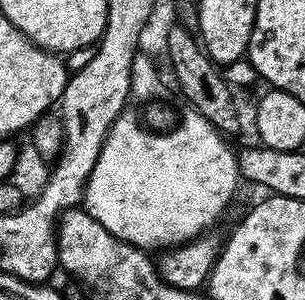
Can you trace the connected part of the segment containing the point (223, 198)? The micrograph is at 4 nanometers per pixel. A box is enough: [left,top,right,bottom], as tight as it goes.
[82,109,241,249]

